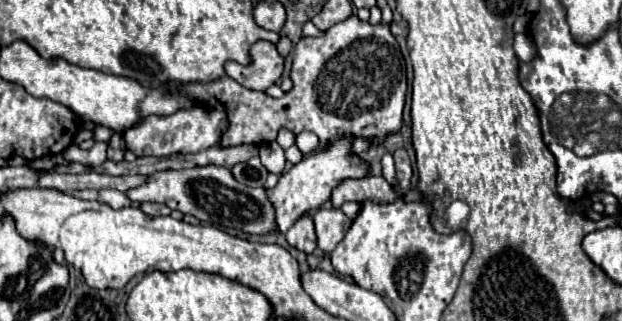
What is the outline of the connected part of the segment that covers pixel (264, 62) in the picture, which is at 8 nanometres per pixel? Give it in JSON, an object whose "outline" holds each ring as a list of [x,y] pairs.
{"outline":[[[258,40],[250,48],[250,56],[252,64],[248,66],[226,62],[226,74],[250,90],[266,90],[282,78],[284,56],[276,50],[276,44],[268,40]]]}

